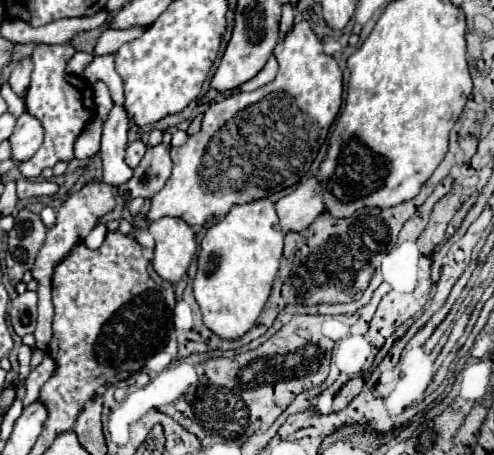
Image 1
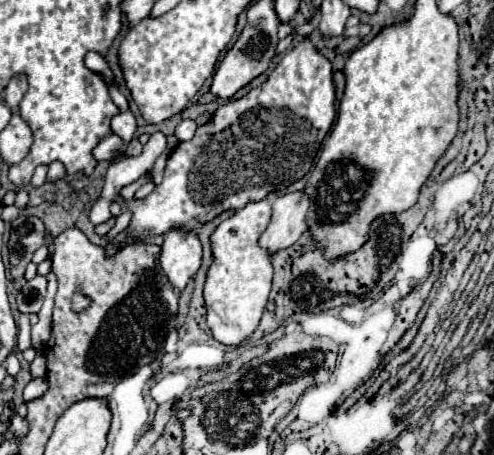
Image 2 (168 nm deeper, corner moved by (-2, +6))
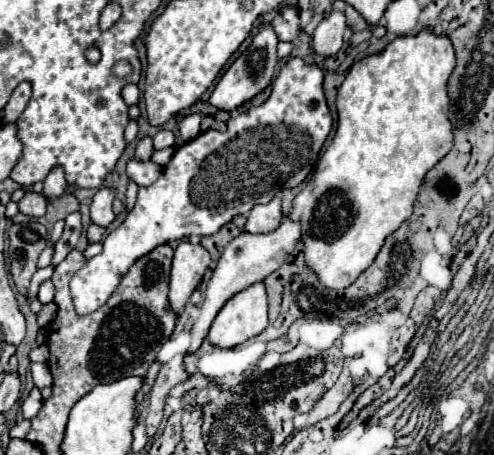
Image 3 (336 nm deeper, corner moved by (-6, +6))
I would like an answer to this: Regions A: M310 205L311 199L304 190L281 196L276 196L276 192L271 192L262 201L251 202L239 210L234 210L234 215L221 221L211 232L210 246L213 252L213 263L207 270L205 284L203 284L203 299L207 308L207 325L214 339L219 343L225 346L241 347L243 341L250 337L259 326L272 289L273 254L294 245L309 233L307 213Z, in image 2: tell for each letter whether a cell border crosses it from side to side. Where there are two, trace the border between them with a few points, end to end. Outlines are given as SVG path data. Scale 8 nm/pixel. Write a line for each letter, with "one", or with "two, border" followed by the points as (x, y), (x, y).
A: two, border (276, 196), (271, 203), (271, 216), (266, 228), (258, 239), (262, 246), (273, 253)

